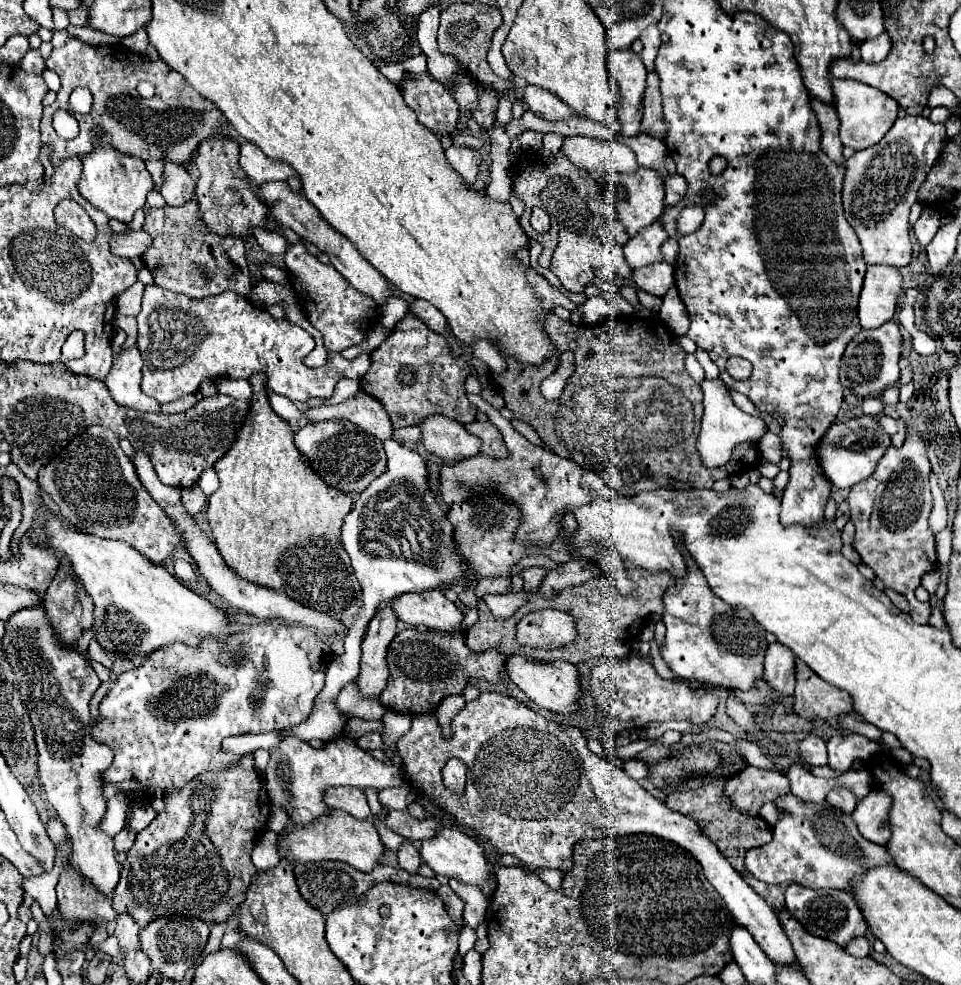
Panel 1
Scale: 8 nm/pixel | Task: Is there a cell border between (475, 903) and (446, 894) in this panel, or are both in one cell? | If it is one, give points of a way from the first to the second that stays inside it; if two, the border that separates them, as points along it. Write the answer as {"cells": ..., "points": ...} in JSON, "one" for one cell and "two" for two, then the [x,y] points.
{"cells":"two","points":[[448,884],[465,901],[465,909],[463,910],[462,915],[462,924]]}

